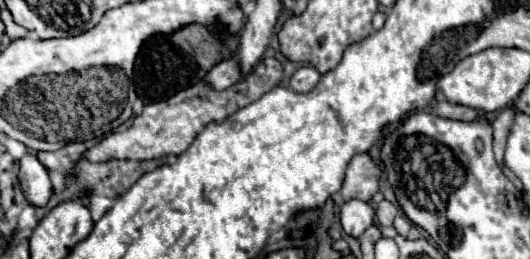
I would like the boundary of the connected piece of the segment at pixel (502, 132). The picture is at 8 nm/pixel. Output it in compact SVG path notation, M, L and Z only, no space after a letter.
M511 108L503 110L493 120L493 152L495 152L495 160L499 162L499 166L503 166L503 150L505 150L505 142L507 142L511 122L513 122L513 110Z

